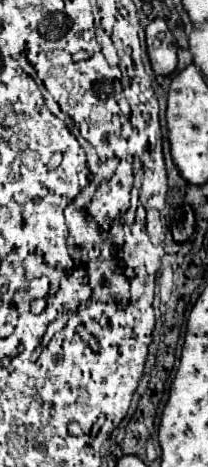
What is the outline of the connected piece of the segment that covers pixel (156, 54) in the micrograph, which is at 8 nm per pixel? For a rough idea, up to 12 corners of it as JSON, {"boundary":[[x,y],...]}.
{"boundary":[[163,18],[147,28],[147,54],[155,74],[177,68],[177,44]]}

